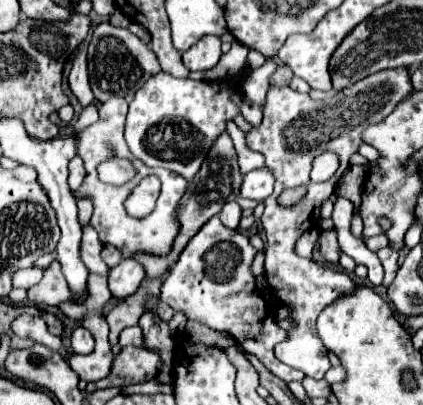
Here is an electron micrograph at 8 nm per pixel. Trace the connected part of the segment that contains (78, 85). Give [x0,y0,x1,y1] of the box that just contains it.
[68,50,94,106]

